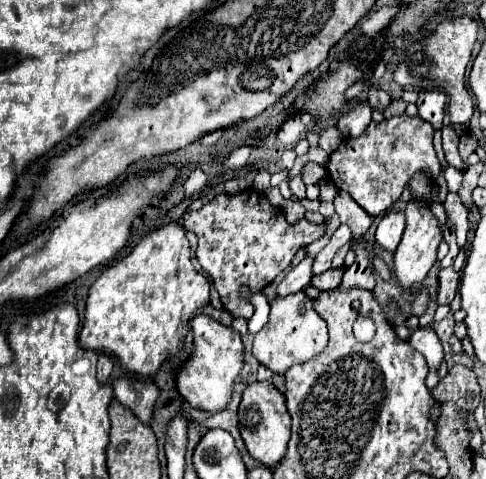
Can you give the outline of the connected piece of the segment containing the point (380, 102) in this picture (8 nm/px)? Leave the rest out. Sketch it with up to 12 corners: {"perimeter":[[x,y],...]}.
{"perimeter":[[370,87],[368,103],[372,109],[384,111],[390,105],[390,95]]}

